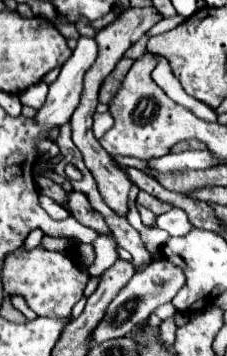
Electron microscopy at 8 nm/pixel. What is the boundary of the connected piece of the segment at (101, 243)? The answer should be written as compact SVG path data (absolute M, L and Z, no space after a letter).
M98 236L94 240L94 252L96 252L96 260L94 264L88 268L90 276L100 276L102 272L106 272L116 260L118 260L118 252L114 250L114 238L112 236Z

